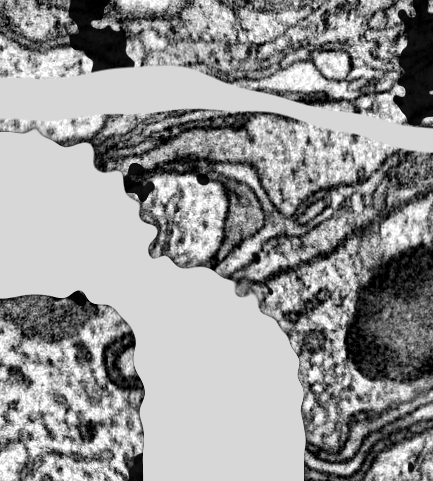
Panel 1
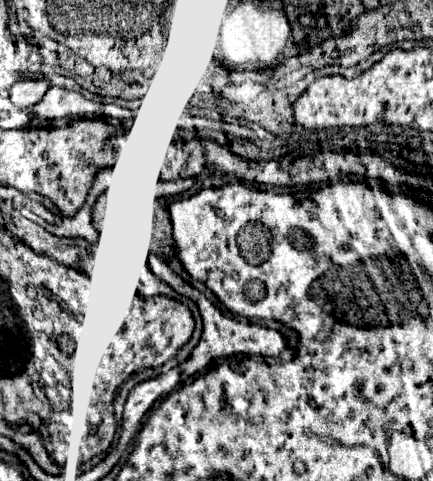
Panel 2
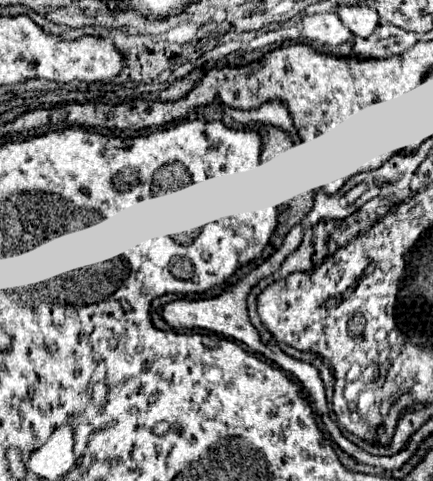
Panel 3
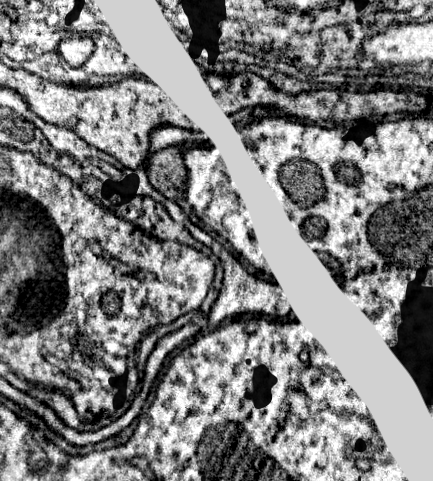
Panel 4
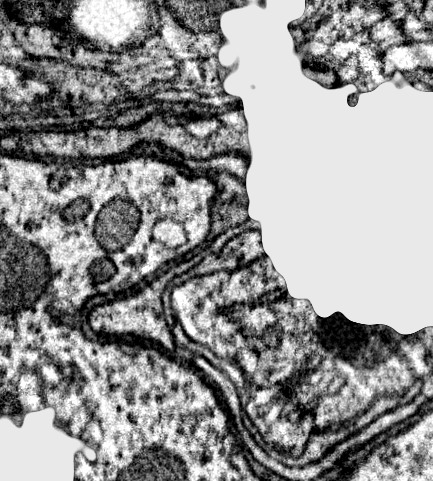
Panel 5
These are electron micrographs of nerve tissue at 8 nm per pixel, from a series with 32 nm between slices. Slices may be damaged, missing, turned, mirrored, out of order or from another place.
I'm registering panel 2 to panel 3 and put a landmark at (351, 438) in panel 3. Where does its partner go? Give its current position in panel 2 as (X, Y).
(97, 461)

